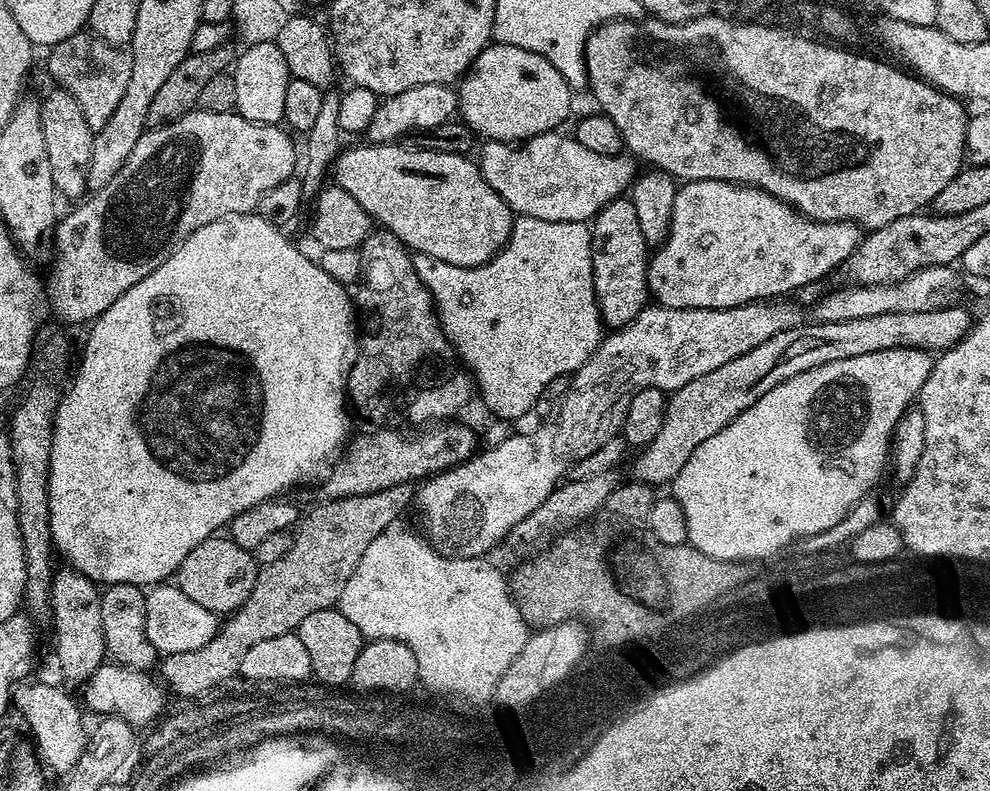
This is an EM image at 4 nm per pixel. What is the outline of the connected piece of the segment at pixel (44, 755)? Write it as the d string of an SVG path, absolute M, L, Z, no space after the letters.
M20 682L15 685L12 694L12 704L18 711L24 715L24 720L28 723L28 728L32 731L32 736L36 739L36 744L40 747L38 751L39 759L42 761L45 769L53 768L56 772L68 774L78 758L82 756L82 752L87 742L88 730L84 728L84 720L80 717L82 713L81 705L68 692L63 692L60 688L55 688L52 684L24 684L28 682Z

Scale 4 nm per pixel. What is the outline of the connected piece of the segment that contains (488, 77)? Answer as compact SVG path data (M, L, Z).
M492 42L481 50L459 81L458 116L485 141L523 142L543 132L557 131L572 112L572 96L574 89L542 54L522 50L522 46Z

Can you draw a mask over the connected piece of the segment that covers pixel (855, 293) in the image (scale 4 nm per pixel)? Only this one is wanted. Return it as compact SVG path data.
M934 266L923 268L910 274L897 284L861 284L844 286L837 292L825 291L814 305L815 319L826 322L846 322L854 318L870 318L874 314L891 312L921 312L935 308L947 308L953 303L956 290L960 286L961 273L952 266Z

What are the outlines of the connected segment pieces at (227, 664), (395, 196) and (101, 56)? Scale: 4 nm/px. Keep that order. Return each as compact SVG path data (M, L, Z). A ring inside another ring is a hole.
M399 484L386 490L378 490L374 494L324 500L314 505L309 512L305 511L295 529L290 550L286 550L286 554L282 554L278 562L265 564L257 571L254 590L250 590L250 598L246 598L244 605L237 608L231 613L230 618L219 625L216 636L201 649L189 650L186 653L170 653L163 657L158 668L158 676L166 685L167 691L169 693L172 691L176 696L204 696L211 688L226 683L232 675L235 677L239 673L242 658L246 658L246 653L257 642L263 642L266 638L278 638L278 634L295 632L302 618L307 618L317 610L337 607L342 590L346 590L346 582L350 582L350 574L354 574L362 554L366 554L366 546L370 546L370 542L374 542L378 534L389 531L395 525L392 523L407 510L411 500L413 503L413 485Z
M368 142L365 145L365 148L345 147L336 157L335 187L346 190L346 194L350 194L350 198L354 198L358 206L367 210L381 229L391 233L405 248L421 256L438 258L450 266L463 268L482 266L505 248L512 233L513 210L488 185L475 159L458 154L431 152L415 146L403 148L403 143L400 142L391 144Z
M90 30L75 32L70 38L51 45L48 56L48 72L56 79L59 87L67 88L78 106L82 106L82 114L86 114L86 122L93 130L106 126L110 114L122 102L122 94L126 94L126 85L130 82L132 69L132 53L127 47L119 48L110 42L102 42Z

